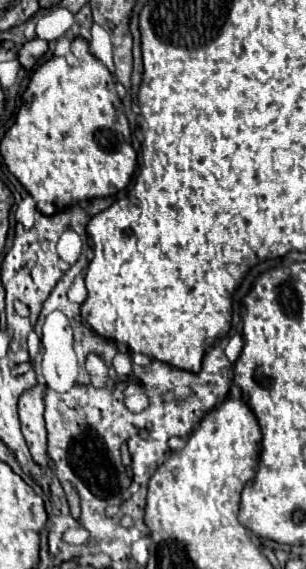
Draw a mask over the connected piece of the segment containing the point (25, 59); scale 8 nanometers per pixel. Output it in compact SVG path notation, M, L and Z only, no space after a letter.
M35 38L35 40L27 42L27 44L19 50L17 60L19 60L19 64L21 64L25 70L31 70L31 68L35 66L35 62L45 54L45 50L47 50L47 42Z

